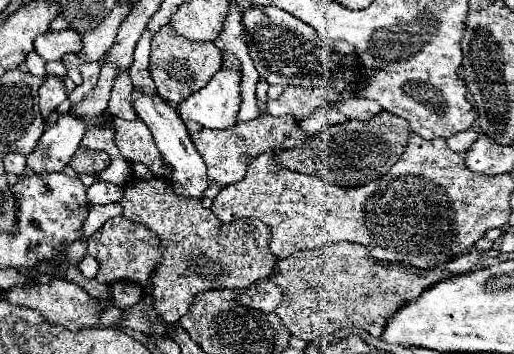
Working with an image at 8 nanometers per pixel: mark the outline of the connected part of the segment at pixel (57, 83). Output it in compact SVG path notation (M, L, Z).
M45 76L41 88L39 88L39 106L43 118L49 118L49 114L67 98L65 84L59 76Z

